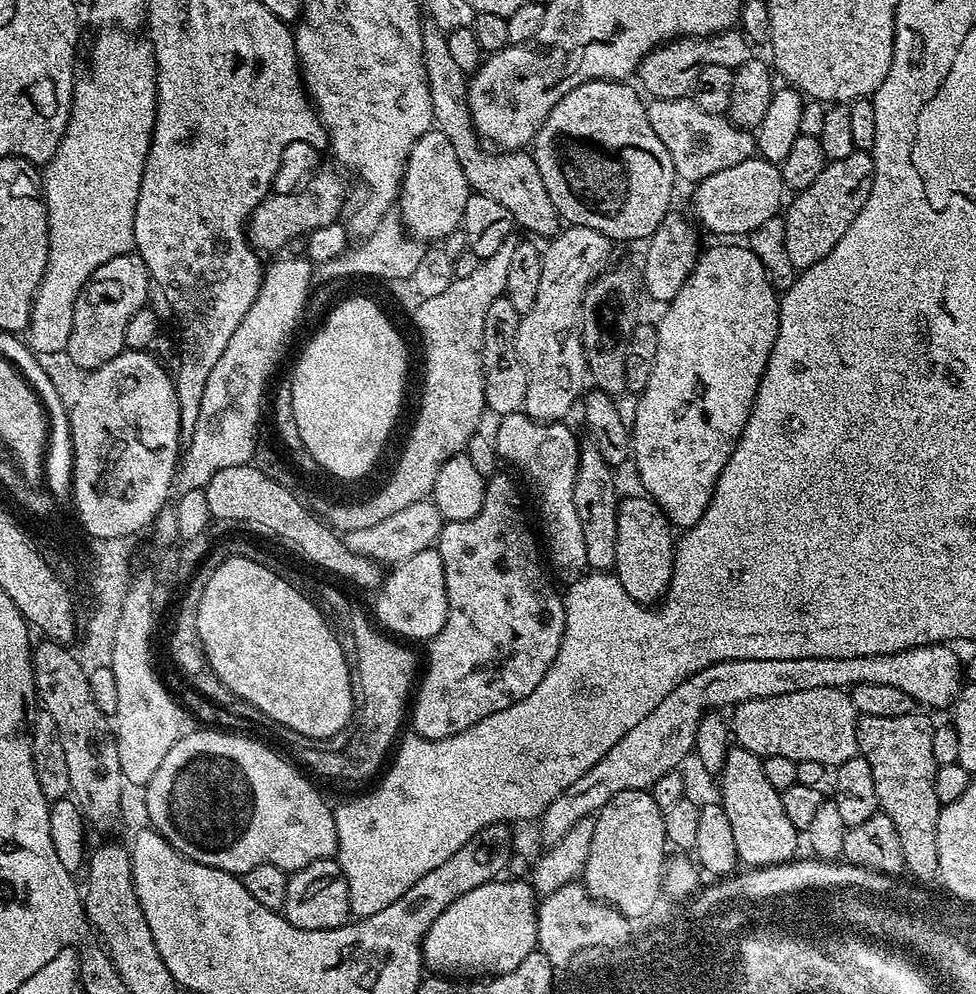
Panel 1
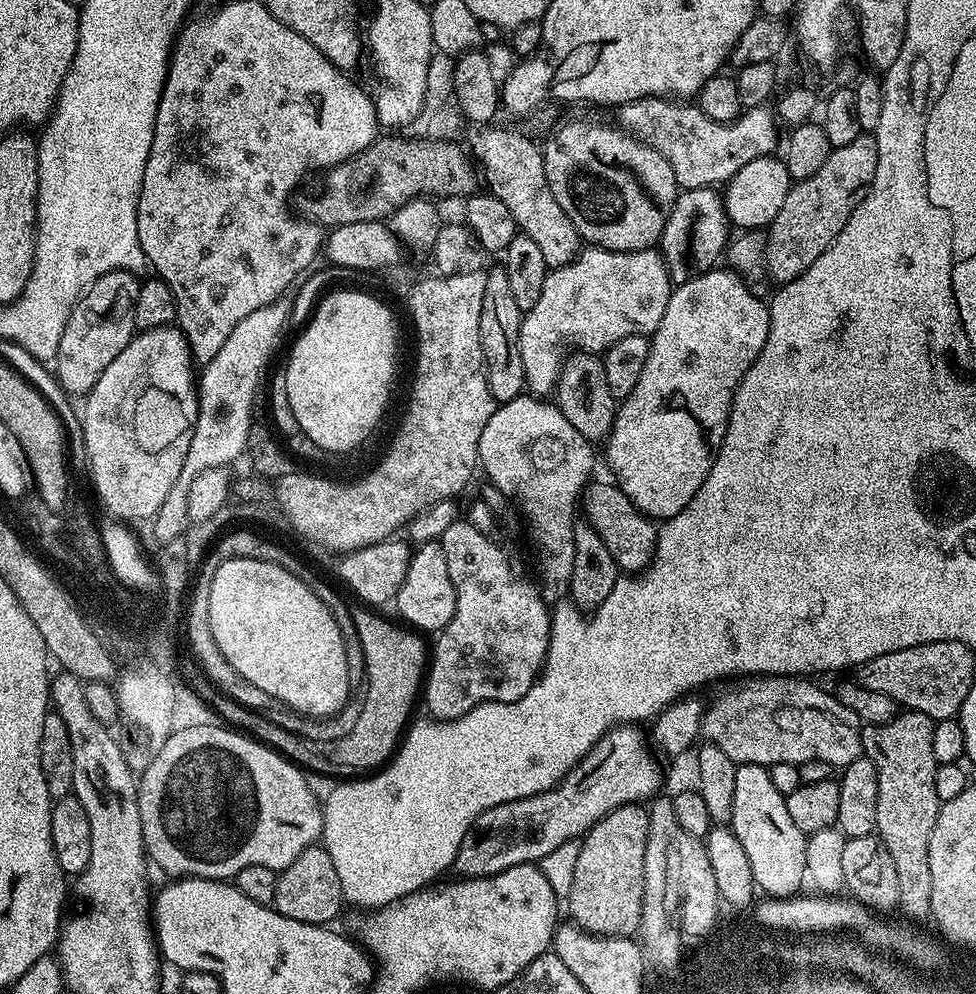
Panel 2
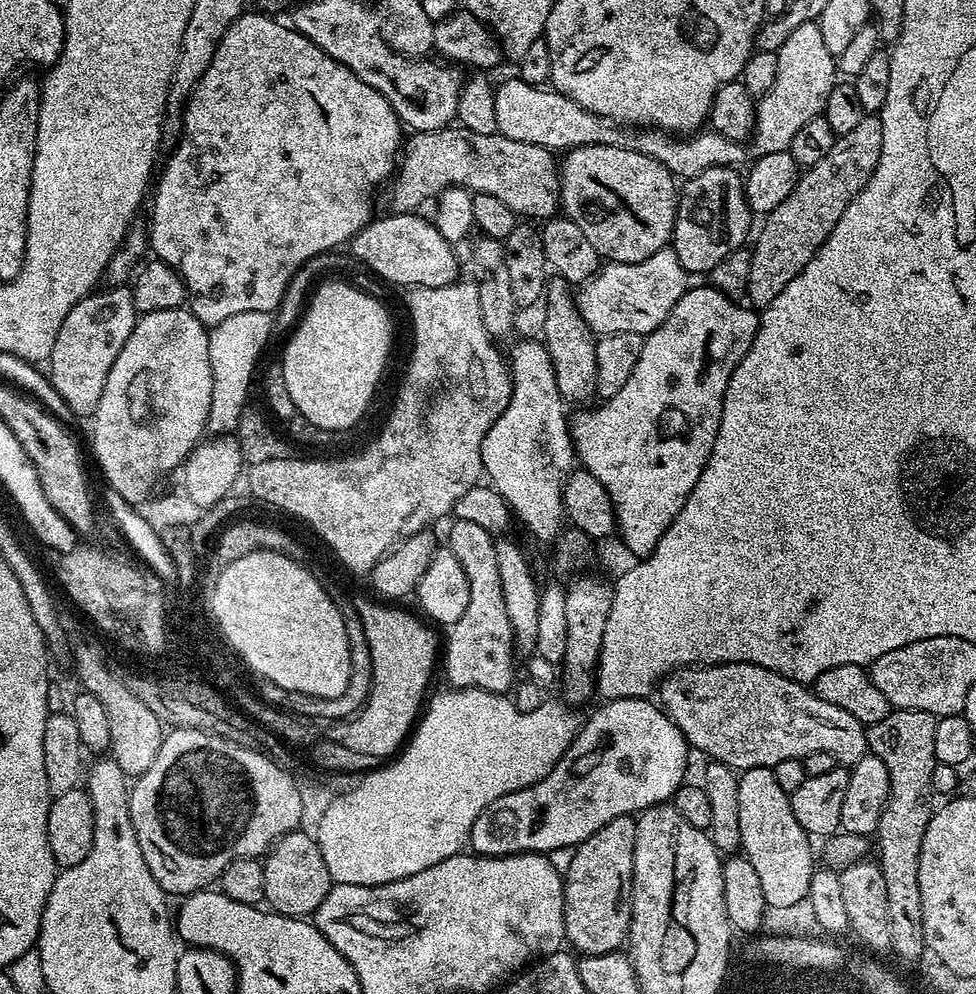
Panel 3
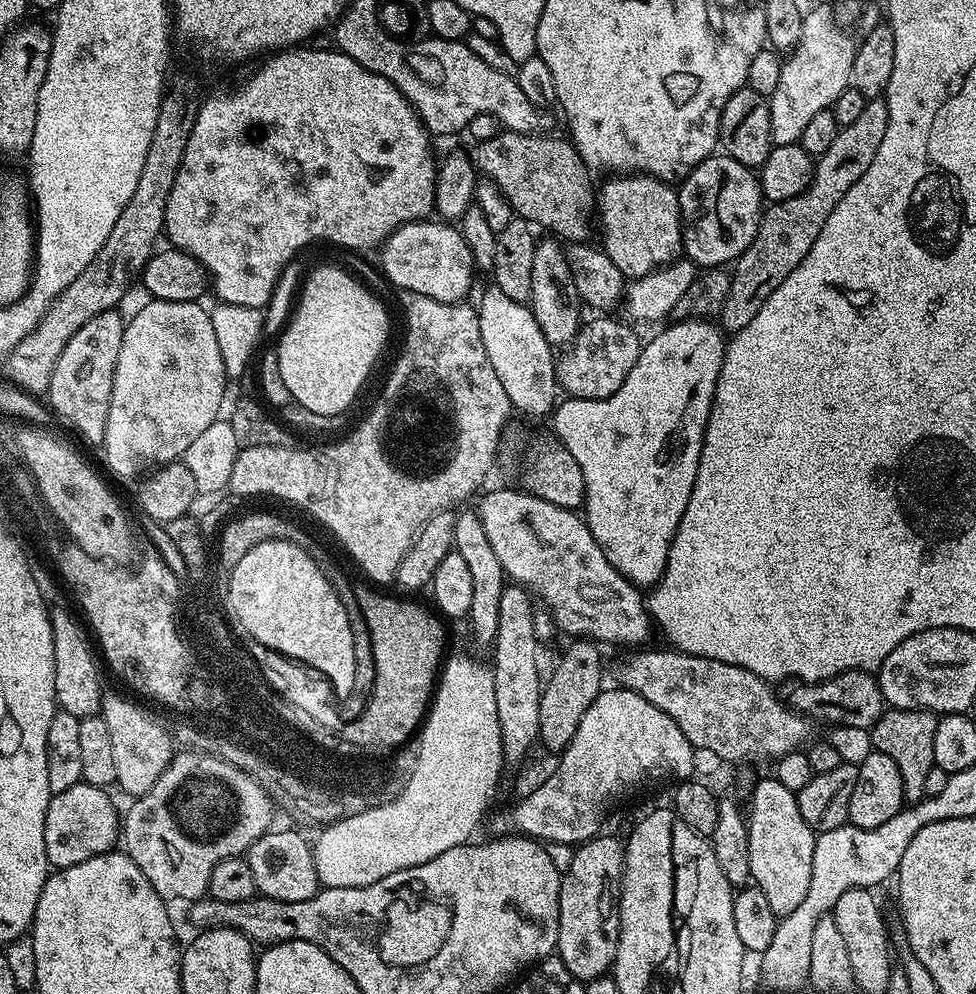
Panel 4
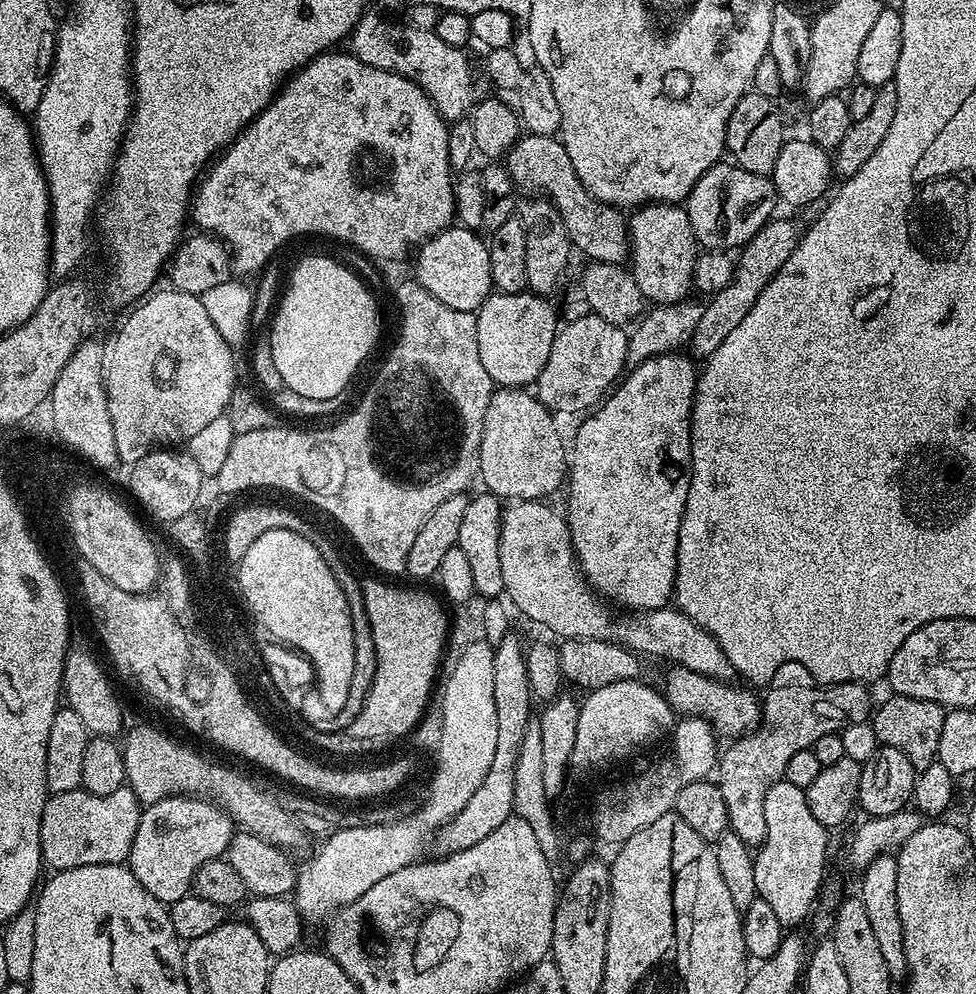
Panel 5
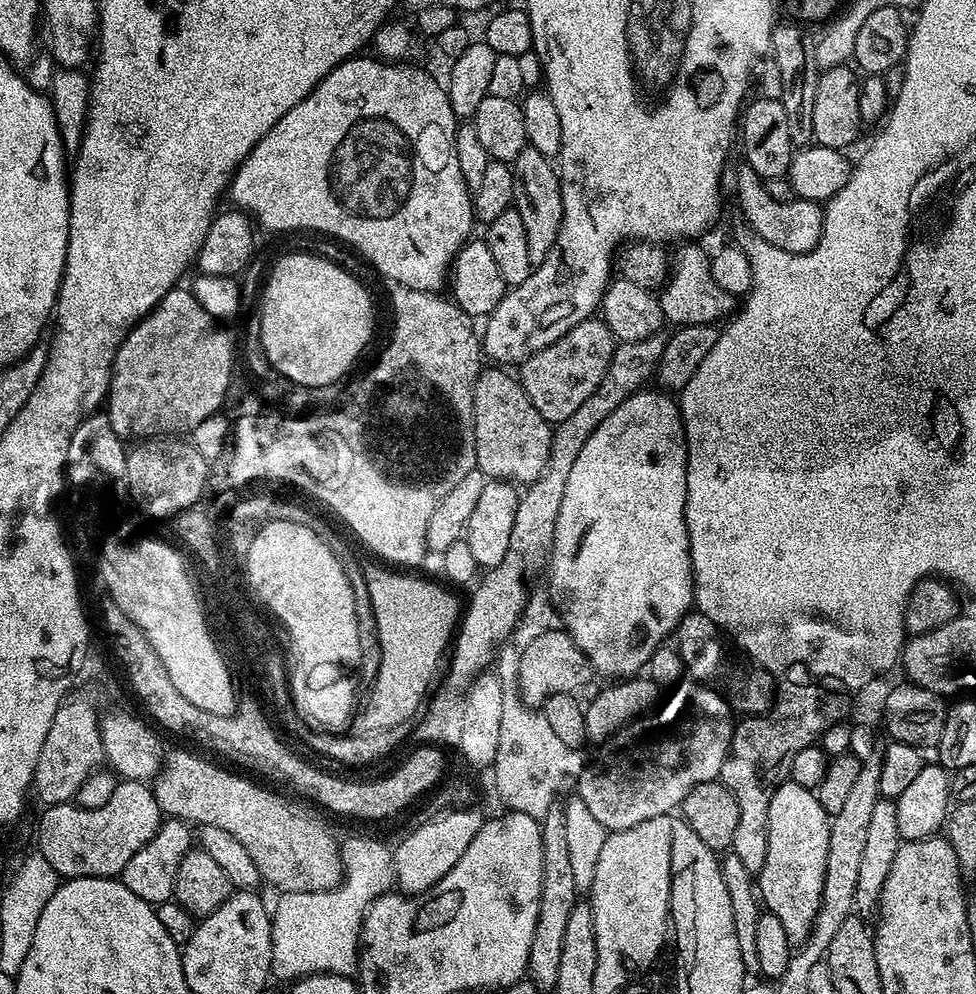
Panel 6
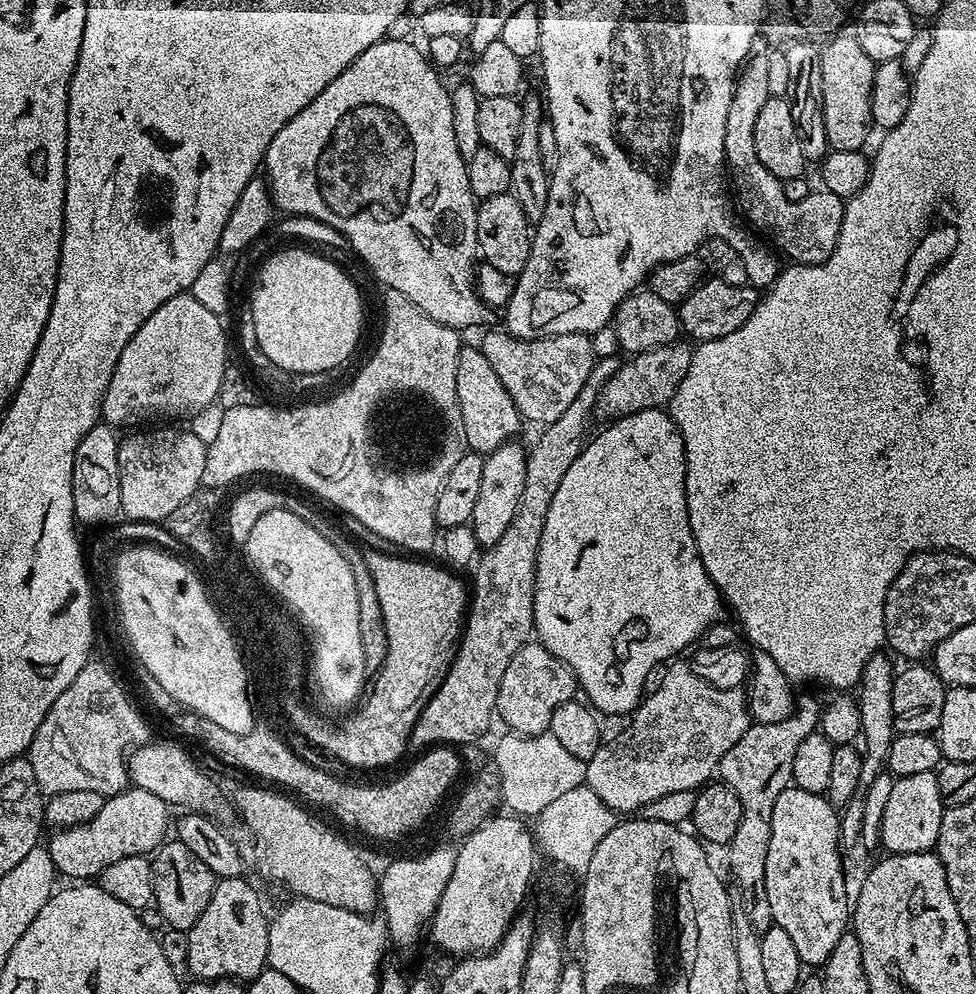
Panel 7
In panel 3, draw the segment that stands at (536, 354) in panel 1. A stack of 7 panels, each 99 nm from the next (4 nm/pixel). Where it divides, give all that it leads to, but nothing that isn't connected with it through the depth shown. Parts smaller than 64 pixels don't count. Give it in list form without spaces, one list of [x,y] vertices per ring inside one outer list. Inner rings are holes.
[[[669,246],[633,264],[605,263],[600,271],[586,281],[576,296],[576,309],[591,326],[593,333],[613,336],[615,332],[633,332],[644,336],[668,317],[670,310],[690,287],[690,274]]]

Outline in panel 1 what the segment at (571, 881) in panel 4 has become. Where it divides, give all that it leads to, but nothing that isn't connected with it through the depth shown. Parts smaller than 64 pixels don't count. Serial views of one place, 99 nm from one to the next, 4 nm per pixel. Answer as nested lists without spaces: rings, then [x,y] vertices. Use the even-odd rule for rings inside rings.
[[[646,788],[638,790],[622,790],[602,806],[595,817],[594,836],[590,841],[589,857],[586,858],[582,883],[584,889],[602,904],[617,908],[624,916],[632,920],[651,917],[656,903],[662,897],[662,885],[666,871],[664,848],[668,844],[664,829],[664,809],[654,802],[651,791]]]

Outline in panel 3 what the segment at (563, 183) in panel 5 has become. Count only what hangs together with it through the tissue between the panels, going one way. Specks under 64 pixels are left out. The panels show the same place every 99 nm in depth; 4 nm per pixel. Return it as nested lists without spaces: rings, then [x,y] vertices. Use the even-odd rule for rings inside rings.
[[[459,126],[438,131],[411,133],[403,141],[398,167],[387,189],[391,211],[415,213],[420,203],[435,199],[451,186],[501,199],[517,217],[553,219],[560,208],[560,177],[557,157],[532,143],[514,142],[500,133],[474,134]]]

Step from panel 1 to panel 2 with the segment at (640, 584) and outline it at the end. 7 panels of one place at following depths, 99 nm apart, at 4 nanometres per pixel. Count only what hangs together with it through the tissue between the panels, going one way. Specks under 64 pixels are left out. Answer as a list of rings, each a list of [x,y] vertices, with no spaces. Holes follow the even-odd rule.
[[[615,482],[609,484],[589,483],[582,497],[582,508],[588,511],[587,523],[606,542],[606,550],[614,558],[614,562],[620,567],[621,573],[640,574],[652,561],[652,555],[656,553],[657,525],[651,516],[640,512],[634,502]]]

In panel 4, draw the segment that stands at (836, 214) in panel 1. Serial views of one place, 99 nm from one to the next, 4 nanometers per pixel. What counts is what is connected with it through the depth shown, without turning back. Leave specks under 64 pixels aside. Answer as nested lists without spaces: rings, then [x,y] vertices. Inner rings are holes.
[[[869,99],[862,106],[860,117],[856,121],[850,122],[850,126],[840,128],[834,142],[830,142],[830,150],[826,150],[826,154],[822,154],[815,161],[812,182],[807,190],[794,198],[775,201],[763,213],[757,228],[757,236],[750,242],[748,248],[735,259],[734,267],[731,269],[730,294],[726,294],[726,302],[720,307],[718,313],[719,327],[725,333],[735,334],[738,330],[742,330],[742,326],[748,325],[754,318],[754,314],[758,314],[758,310],[762,310],[762,302],[766,302],[766,298],[770,298],[770,294],[774,290],[778,290],[778,286],[782,286],[782,282],[786,282],[786,278],[799,266],[802,258],[806,258],[806,254],[810,254],[810,246],[814,246],[814,238],[818,238],[818,234],[822,234],[822,226],[826,226],[826,218],[830,218],[830,210],[834,210],[834,206],[838,202],[842,202],[842,194],[846,194],[846,190],[850,190],[850,186],[854,186],[854,182],[858,182],[858,178],[862,178],[862,174],[866,174],[866,170],[870,170],[870,162],[874,162],[874,154],[878,154],[878,146],[882,146],[882,138],[886,134],[889,118],[890,110],[887,99]]]

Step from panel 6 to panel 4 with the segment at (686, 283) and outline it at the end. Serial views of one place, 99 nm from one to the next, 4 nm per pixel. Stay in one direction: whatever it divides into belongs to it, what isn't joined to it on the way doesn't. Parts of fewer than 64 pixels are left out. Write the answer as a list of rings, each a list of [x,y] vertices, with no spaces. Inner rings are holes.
[[[616,174],[605,180],[595,193],[595,211],[598,220],[600,216],[599,243],[610,262],[625,278],[635,278],[677,259],[683,242],[677,189],[669,181],[643,174]]]

